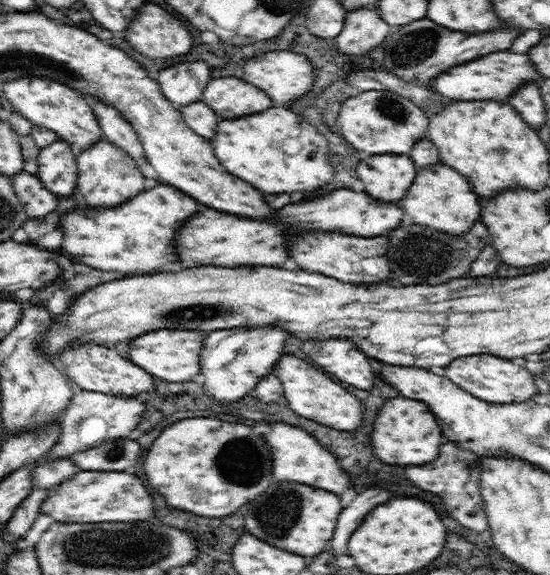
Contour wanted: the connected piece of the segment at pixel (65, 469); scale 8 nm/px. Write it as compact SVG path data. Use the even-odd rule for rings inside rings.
M56 458L50 463L44 460L45 462L37 463L32 470L32 483L36 488L55 489L57 485L80 471L71 458Z

